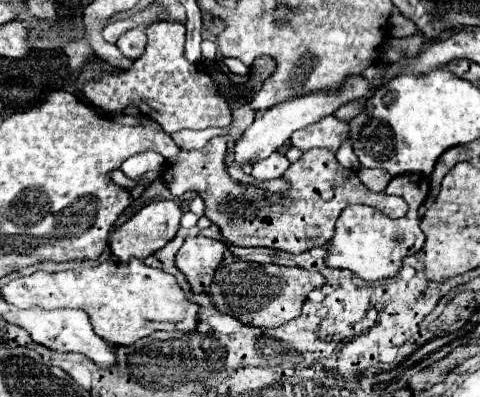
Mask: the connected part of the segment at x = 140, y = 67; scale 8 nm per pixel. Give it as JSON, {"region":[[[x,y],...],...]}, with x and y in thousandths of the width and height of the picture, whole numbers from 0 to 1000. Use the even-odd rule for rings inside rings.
{"region":[[[363,53],[317,58],[304,73],[308,108],[300,134],[275,154],[271,174],[250,184],[221,184],[208,204],[188,204],[171,219],[179,249],[225,285],[283,270],[300,295],[321,300],[346,335],[375,325],[429,325],[429,320],[479,320],[483,280],[471,249],[454,234],[454,214],[429,184],[421,159],[396,159],[383,144],[388,68]]]}

